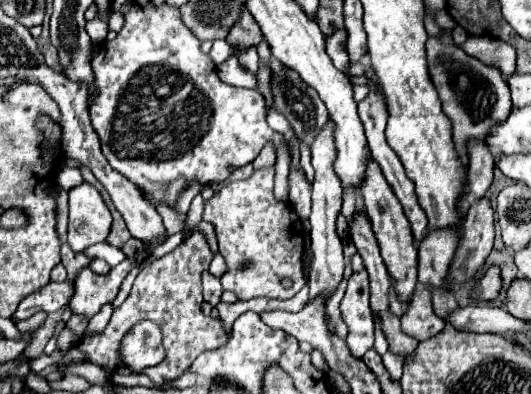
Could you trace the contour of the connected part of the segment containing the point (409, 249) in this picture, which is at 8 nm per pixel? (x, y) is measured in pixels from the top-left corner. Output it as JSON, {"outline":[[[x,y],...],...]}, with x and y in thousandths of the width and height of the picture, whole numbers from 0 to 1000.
{"outline":[[[697,401],[685,431],[682,467],[674,477],[674,492],[685,508],[685,533],[693,553],[701,558],[701,584],[708,589],[708,609],[716,619],[716,640],[723,650],[723,670],[734,690],[734,701],[746,711],[746,741],[757,766],[768,766],[783,731],[783,685],[787,685],[787,635],[772,589],[772,563],[757,538],[753,508],[746,508],[746,492],[738,487],[734,467],[727,462],[719,431],[708,421],[708,406]]]}

